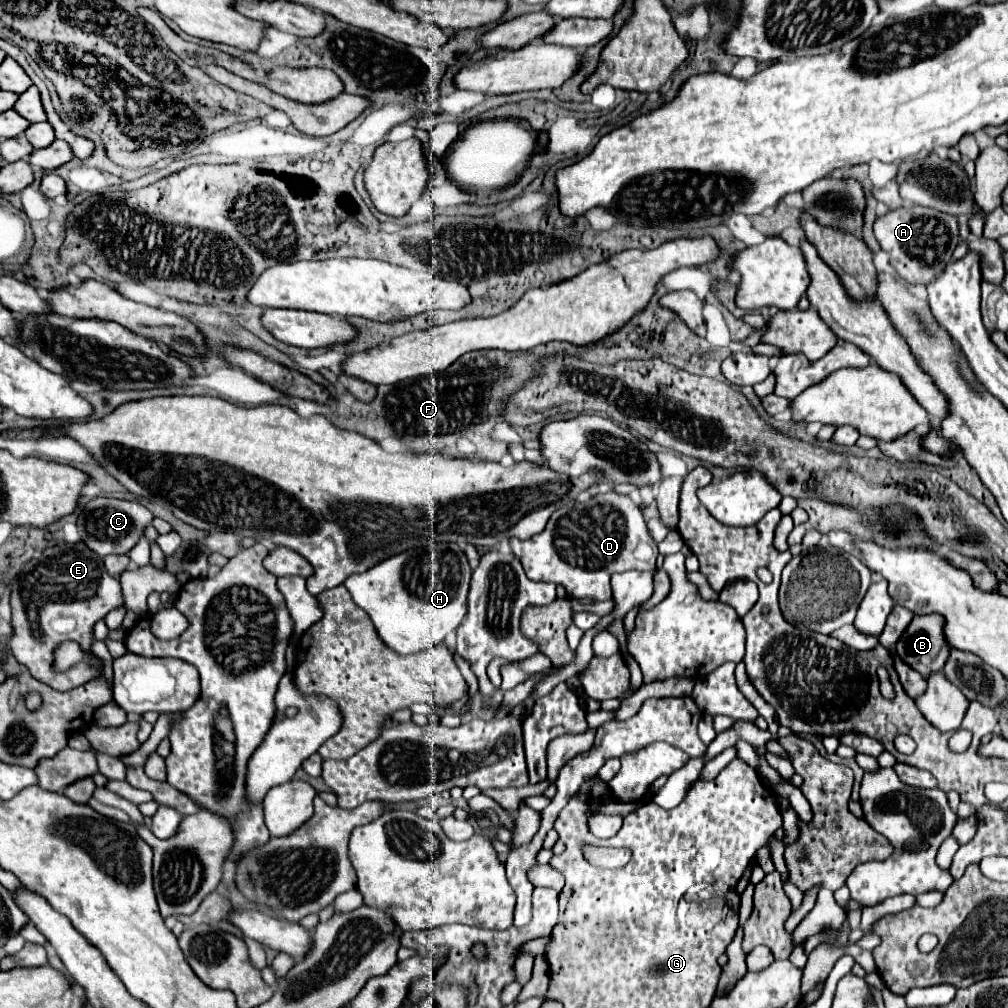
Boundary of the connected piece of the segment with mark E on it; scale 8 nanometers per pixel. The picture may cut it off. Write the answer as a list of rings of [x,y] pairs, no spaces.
[[[78,541],[46,547],[40,559],[28,561],[24,571],[12,585],[10,605],[14,633],[8,647],[14,657],[24,667],[28,667],[28,671],[36,679],[48,683],[58,691],[68,691],[90,681],[96,675],[96,669],[92,665],[76,665],[66,673],[54,673],[52,661],[56,645],[60,641],[74,639],[82,645],[82,649],[90,651],[90,645],[94,641],[94,623],[98,619],[104,619],[108,611],[124,605],[124,601],[120,593],[120,581],[108,575],[98,553],[88,549],[84,541]]]

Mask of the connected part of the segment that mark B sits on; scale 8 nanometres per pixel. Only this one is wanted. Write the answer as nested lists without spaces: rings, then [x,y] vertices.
[[[916,615],[896,643],[898,657],[922,677],[942,671],[950,645],[944,637],[944,617]]]

